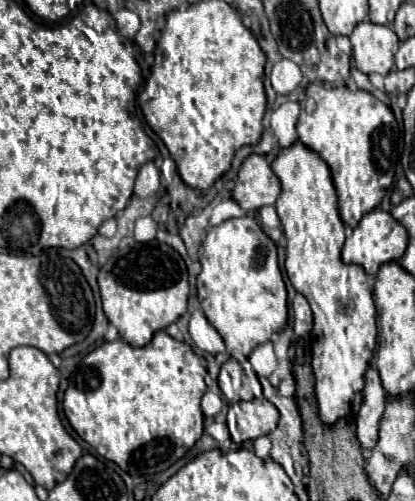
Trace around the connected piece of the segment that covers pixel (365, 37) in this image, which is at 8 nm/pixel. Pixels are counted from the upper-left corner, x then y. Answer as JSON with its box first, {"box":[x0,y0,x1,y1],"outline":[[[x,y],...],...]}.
{"box":[351,20,399,74],"outline":[[[369,20],[357,24],[351,34],[353,60],[363,74],[389,74],[395,66],[393,56],[399,48],[399,38],[389,26],[377,26]]]}

